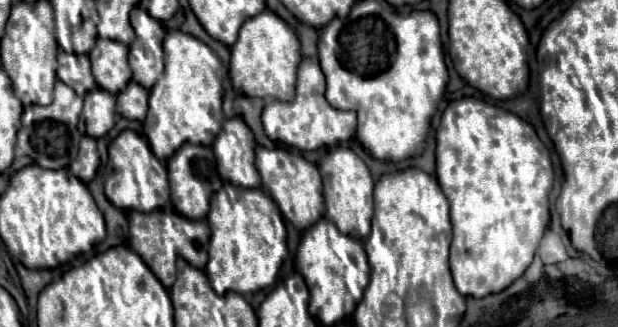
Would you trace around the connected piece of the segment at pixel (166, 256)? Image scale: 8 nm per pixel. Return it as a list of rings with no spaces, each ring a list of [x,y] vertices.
[[[159,210],[150,213],[129,212],[129,244],[131,244],[131,248],[143,258],[143,262],[161,280],[161,284],[165,288],[171,288],[171,284],[175,282],[175,262],[178,259],[179,246],[175,252],[173,244],[163,242],[163,228],[161,226],[163,224],[161,224],[161,212]]]

